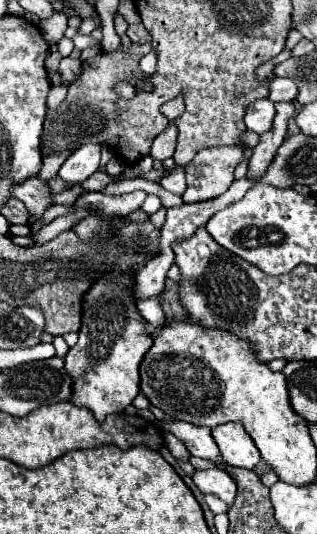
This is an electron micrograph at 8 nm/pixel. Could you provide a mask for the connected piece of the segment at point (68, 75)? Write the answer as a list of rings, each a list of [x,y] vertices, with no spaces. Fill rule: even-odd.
[[[66,57],[66,59],[60,61],[60,69],[58,71],[66,79],[66,83],[74,83],[80,77],[80,73],[82,73],[82,61]]]

